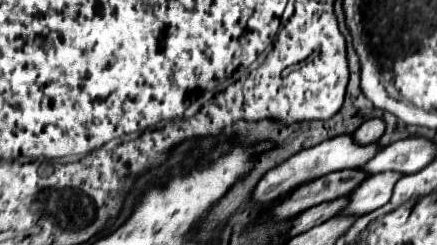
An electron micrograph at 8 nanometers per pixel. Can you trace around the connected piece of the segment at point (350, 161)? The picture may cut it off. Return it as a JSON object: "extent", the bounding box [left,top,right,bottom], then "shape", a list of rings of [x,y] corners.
{"extent":[253,135,379,203],"shape":[[[343,135],[343,137],[335,137],[335,139],[329,139],[329,141],[323,141],[311,149],[305,149],[305,151],[299,151],[297,155],[289,157],[287,161],[283,161],[281,165],[269,169],[261,181],[255,185],[253,189],[253,203],[271,203],[275,199],[279,199],[281,195],[293,191],[295,187],[303,185],[303,183],[309,183],[313,179],[319,179],[327,173],[333,173],[333,171],[343,171],[343,169],[357,169],[359,165],[363,165],[363,161],[371,159],[375,153],[379,151],[379,145],[373,143],[373,145],[355,145],[351,135]]]}

